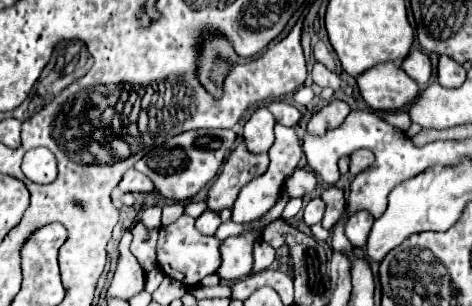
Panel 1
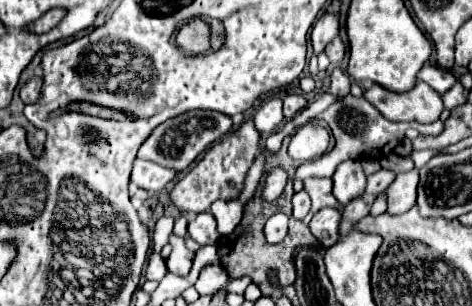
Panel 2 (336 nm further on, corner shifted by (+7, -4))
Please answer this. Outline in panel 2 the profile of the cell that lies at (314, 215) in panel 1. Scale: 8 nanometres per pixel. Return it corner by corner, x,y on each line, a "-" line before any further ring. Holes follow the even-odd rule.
299,191
293,195
293,217
303,219
311,209
311,199
305,191

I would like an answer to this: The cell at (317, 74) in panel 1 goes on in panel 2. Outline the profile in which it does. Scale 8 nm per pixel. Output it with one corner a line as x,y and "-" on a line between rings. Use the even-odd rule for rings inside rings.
325,13
313,27
311,31
311,45
313,45
313,53
319,55
325,45
335,39
339,33
339,15
329,15

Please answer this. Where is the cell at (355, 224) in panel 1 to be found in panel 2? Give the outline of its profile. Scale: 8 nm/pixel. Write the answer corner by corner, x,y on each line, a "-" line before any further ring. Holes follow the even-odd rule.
343,161
333,173
333,195
341,205
363,197
367,185
367,177
361,169
359,161

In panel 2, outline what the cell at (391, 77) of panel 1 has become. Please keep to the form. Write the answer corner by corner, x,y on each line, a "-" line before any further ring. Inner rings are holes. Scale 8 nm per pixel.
417,81
415,87
405,93
393,93
381,85
373,85
365,91
365,99
389,121
433,123
443,111
441,95
423,81

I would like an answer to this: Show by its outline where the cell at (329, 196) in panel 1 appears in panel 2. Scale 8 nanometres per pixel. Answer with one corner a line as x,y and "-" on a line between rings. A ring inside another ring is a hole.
323,207
309,223
311,233
317,237
317,241
327,249
339,241
339,221
341,213
333,207

